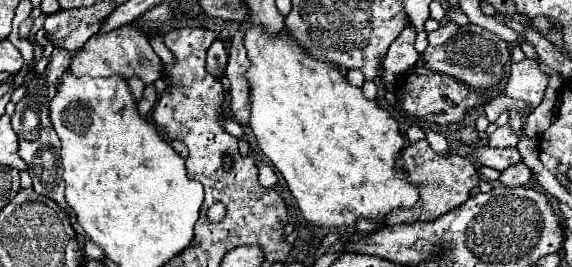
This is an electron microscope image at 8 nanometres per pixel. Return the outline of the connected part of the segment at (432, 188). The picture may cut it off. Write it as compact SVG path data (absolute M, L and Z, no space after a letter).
M425 139L417 141L417 143L411 143L409 147L403 149L403 159L401 159L401 167L405 167L409 171L409 179L413 185L419 185L421 189L421 197L419 197L419 203L409 209L409 211L395 211L391 217L389 217L389 225L395 225L395 223L413 223L413 221L431 221L431 219L437 219L439 215L451 211L453 207L461 205L463 201L469 199L469 191L473 187L479 185L481 177L477 173L477 169L473 167L473 163L461 155L447 155L447 157L441 157L437 155L429 143Z

